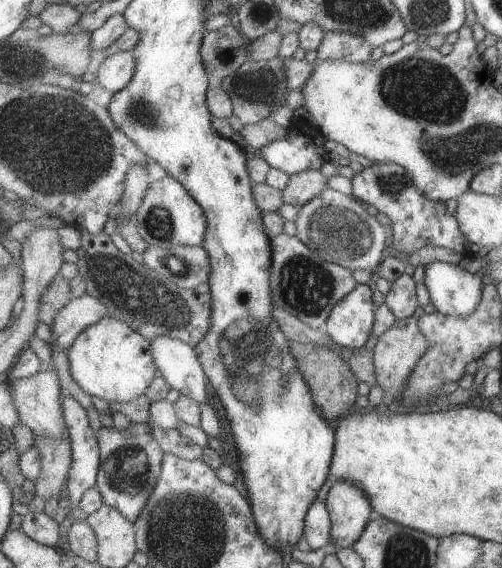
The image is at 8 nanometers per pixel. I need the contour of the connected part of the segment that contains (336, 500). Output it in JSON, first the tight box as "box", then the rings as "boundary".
{"box":[325,480,376,551],"boundary":[[[337,480],[329,490],[325,503],[333,523],[331,541],[336,544],[336,551],[353,547],[376,514],[365,493],[355,481]]]}

